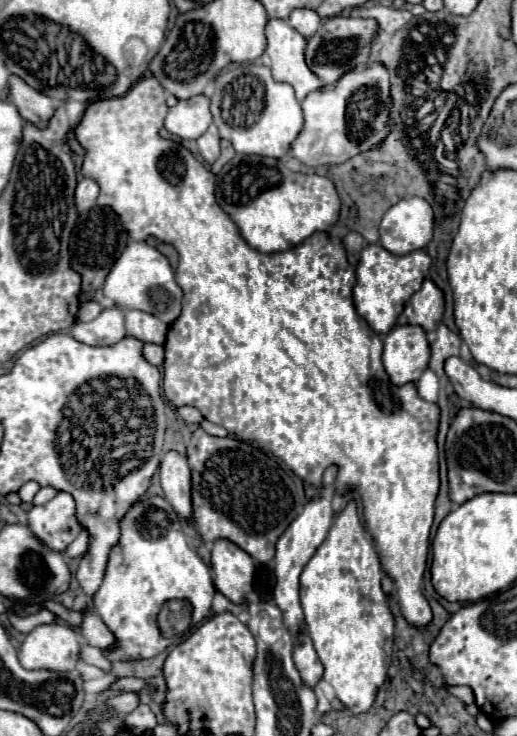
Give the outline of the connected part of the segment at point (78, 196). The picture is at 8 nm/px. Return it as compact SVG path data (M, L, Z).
M81 179L75 189L75 207L77 211L89 211L95 205L95 199L99 195L99 187L93 179Z

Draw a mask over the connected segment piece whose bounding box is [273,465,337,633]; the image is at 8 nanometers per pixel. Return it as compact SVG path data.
M331 465L325 469L323 473L323 483L319 487L319 493L307 501L307 505L303 507L301 515L297 515L293 519L293 523L283 531L283 535L277 541L277 551L275 551L275 577L277 577L277 585L275 585L275 603L277 607L283 611L285 623L289 625L289 629L293 633L299 633L301 625L303 625L303 609L299 603L299 575L303 571L303 567L309 563L309 559L313 557L313 553L317 551L317 547L323 543L323 539L327 537L327 531L331 527L333 521L333 495L335 495L335 477L337 477L337 465Z

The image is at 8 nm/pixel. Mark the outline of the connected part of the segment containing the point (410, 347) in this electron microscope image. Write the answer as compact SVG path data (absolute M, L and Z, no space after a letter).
M399 325L385 337L383 365L393 385L419 381L429 365L429 343L423 329Z

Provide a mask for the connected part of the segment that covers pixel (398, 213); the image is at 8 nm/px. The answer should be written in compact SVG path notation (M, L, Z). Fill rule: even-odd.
M421 197L401 199L383 215L379 235L379 243L393 255L423 249L433 237L433 209Z

